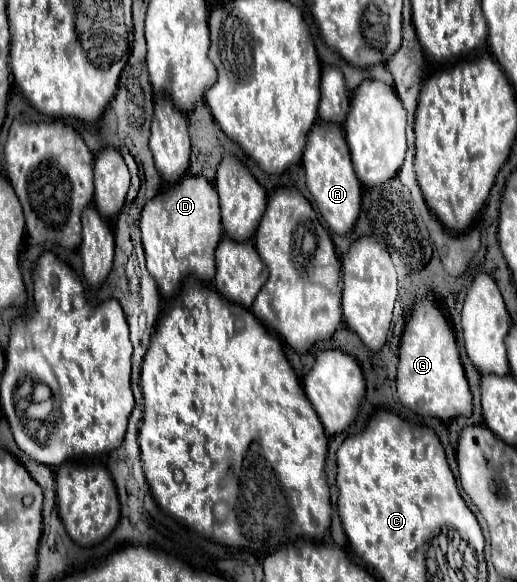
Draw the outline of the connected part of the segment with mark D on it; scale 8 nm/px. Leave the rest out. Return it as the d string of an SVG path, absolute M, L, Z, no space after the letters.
M187 174L179 184L163 188L141 216L141 240L147 258L147 270L157 280L161 296L169 298L177 292L181 280L187 276L197 276L209 282L215 276L215 248L221 240L221 216L219 216L219 196L215 196L215 186L205 180L205 176Z

